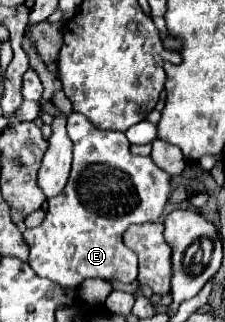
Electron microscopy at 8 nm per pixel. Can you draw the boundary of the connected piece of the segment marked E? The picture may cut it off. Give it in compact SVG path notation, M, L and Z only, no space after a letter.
M79 113L67 117L67 131L75 145L73 169L65 191L49 199L43 223L23 231L23 239L31 247L29 265L39 277L49 277L67 289L79 287L89 277L133 283L137 255L123 245L121 235L133 223L159 219L171 177L151 157L133 155L124 132L97 129Z

